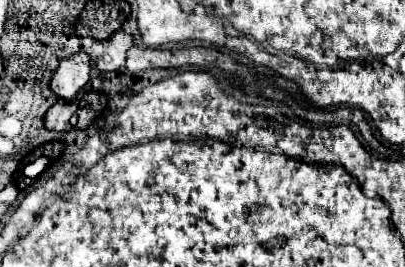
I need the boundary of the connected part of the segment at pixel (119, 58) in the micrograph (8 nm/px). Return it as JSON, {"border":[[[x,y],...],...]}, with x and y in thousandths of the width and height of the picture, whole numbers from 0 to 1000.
{"border":[[[289,116],[284,131],[269,139],[254,206],[244,206],[235,228],[235,251],[244,266],[284,266],[304,251],[319,176],[328,176],[328,139],[309,116]]]}

